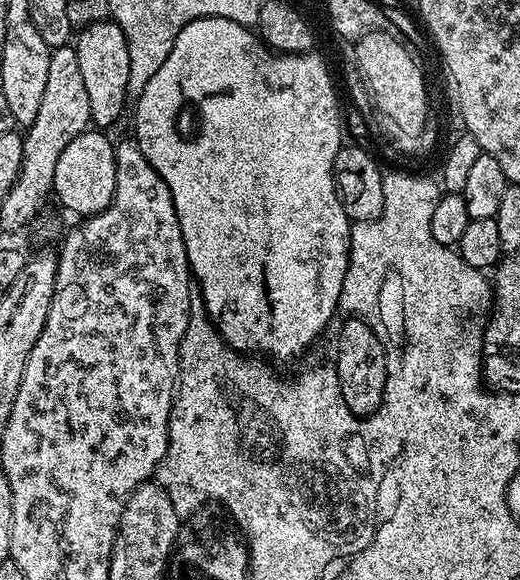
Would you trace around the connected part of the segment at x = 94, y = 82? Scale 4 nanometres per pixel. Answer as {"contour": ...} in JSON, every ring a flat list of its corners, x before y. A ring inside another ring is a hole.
{"contour":[[105,20,83,27,75,35,74,45,78,56,78,68,82,68,82,80,86,83,86,92,90,92,90,112,92,122,97,127,108,128,120,118,124,105,130,102,128,85,130,84,130,48,127,37,116,21]]}

